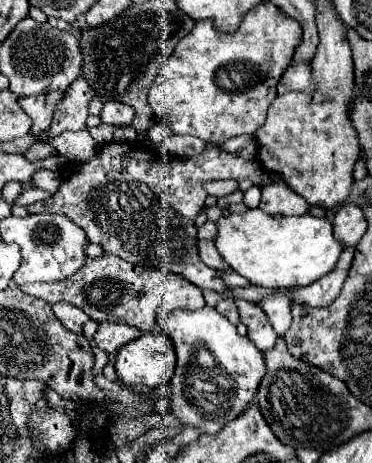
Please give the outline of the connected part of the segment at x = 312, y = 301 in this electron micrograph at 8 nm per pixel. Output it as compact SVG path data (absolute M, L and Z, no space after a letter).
M346 248L340 254L336 268L332 272L328 272L328 276L322 276L322 280L316 280L316 284L310 284L308 288L294 288L292 302L314 306L314 308L332 304L332 300L336 300L336 296L340 294L340 288L348 276L352 256L354 256L354 248Z

